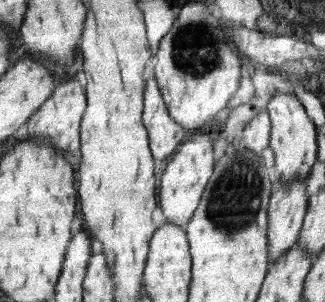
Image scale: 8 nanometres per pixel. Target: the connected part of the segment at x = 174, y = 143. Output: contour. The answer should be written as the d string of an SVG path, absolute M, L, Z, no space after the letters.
M158 57L151 59L147 65L146 103L144 104L143 121L151 133L151 149L157 161L165 161L173 157L185 139L185 130L175 118L169 114L163 92L155 75Z

